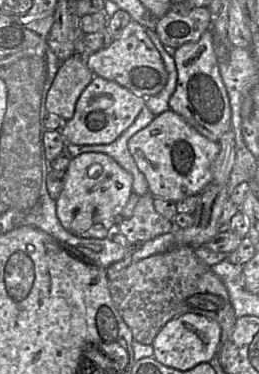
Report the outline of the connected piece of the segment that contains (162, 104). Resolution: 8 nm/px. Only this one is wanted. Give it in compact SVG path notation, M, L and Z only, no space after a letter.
M145 28L145 33L157 49L168 73L168 79L165 87L156 95L146 97L145 106L156 116L170 109L169 100L172 96L177 82L177 70L172 56L164 49L163 44L159 40L157 34L148 28Z

